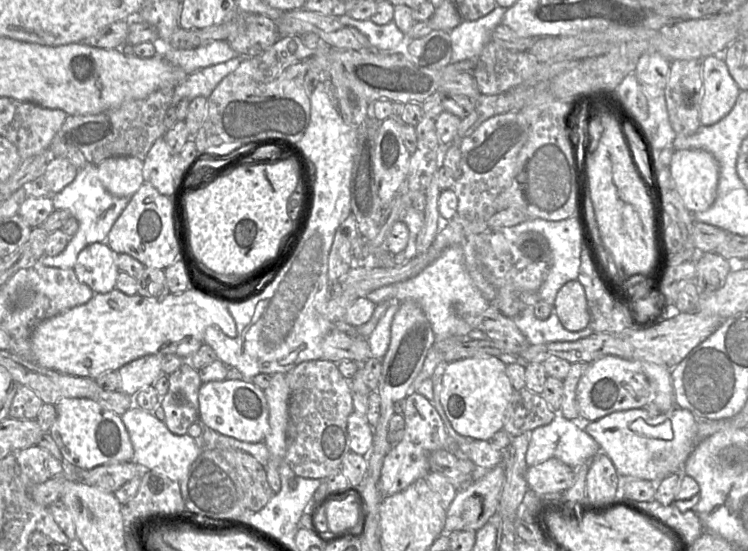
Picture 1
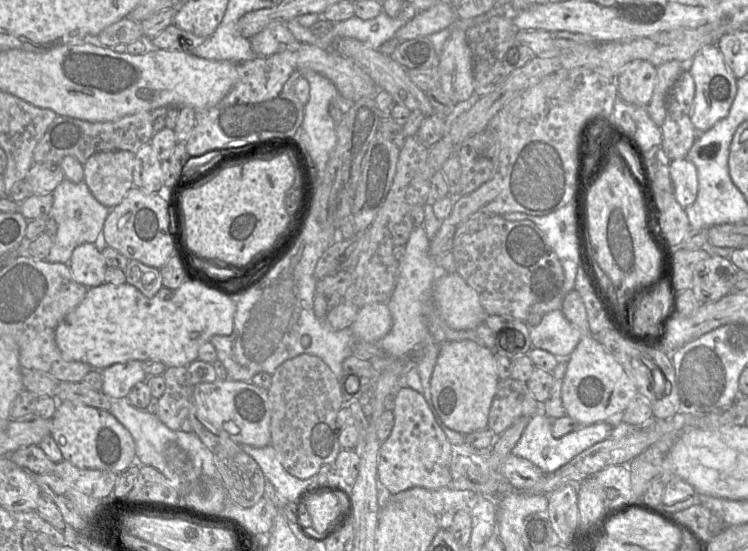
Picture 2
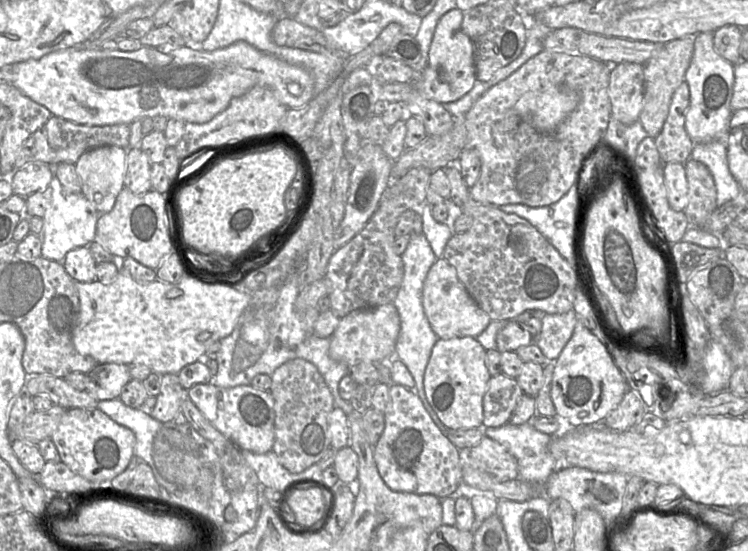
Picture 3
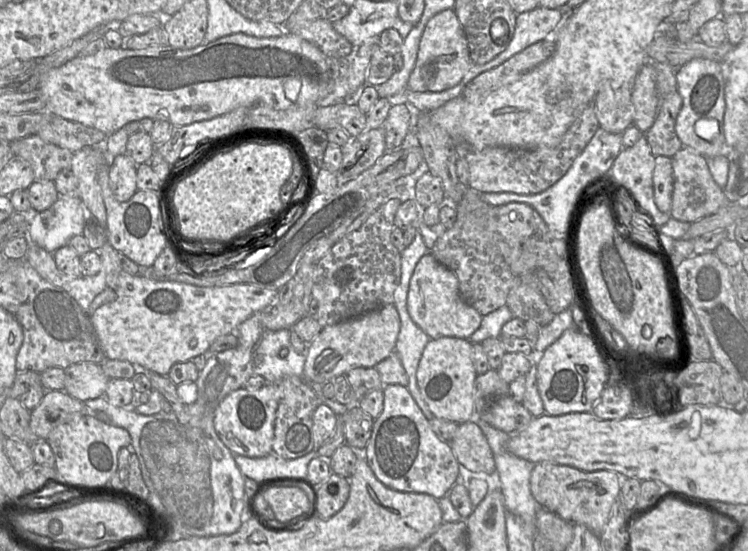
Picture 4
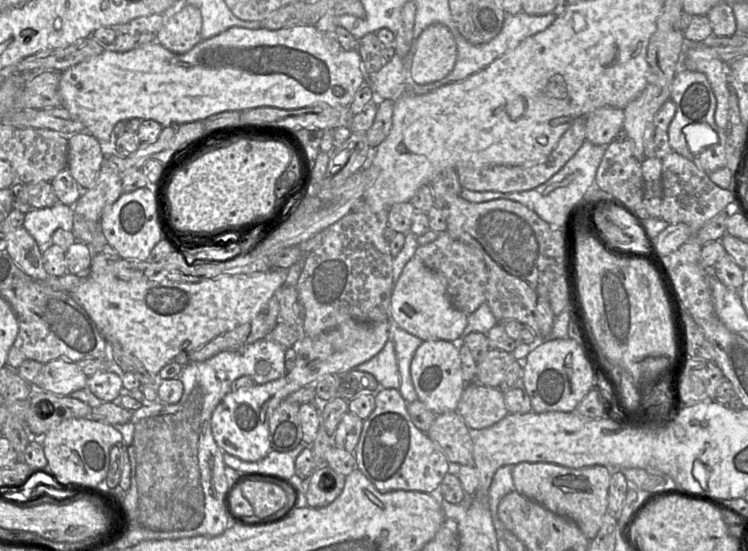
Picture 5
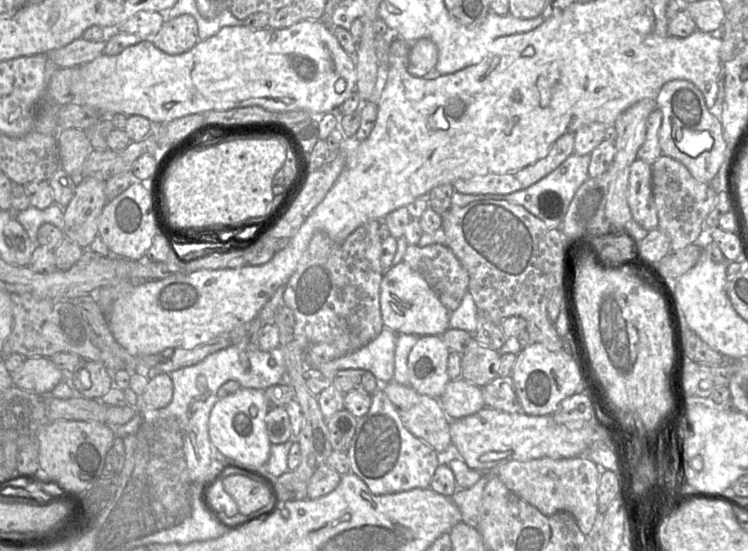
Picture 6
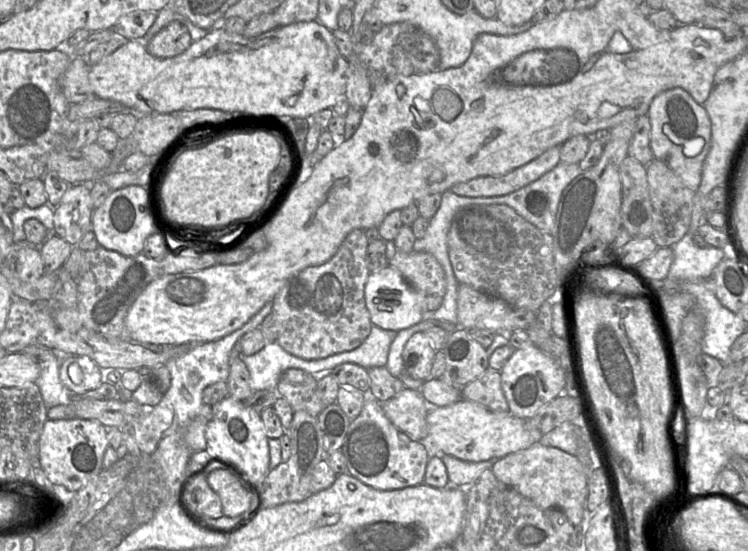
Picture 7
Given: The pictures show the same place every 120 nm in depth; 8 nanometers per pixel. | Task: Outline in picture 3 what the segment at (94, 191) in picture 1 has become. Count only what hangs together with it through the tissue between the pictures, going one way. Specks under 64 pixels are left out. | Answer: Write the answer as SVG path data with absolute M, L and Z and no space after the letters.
M57 186L52 187L52 201L42 217L41 257L62 262L66 254L76 248L88 246L95 241L96 226L100 213L82 193L66 193Z

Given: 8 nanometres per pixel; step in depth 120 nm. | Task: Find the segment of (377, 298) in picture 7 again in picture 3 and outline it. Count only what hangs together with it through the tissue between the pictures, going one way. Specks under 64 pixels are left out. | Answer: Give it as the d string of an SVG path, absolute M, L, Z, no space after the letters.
M438 258L429 269L423 285L422 304L425 315L438 338L476 337L491 319L467 292L457 272L444 258Z

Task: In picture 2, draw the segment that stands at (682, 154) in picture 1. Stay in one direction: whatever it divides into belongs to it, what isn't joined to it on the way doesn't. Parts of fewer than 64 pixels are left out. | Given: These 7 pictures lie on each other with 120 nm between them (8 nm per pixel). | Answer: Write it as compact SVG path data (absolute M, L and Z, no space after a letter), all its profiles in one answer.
M687 158L671 160L670 176L677 202L683 208L692 205L698 194L698 174L695 165Z

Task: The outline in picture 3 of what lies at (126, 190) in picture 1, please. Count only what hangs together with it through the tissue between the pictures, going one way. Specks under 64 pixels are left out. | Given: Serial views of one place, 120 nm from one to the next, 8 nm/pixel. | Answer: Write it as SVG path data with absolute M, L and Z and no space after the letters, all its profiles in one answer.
M100 146L83 153L75 163L81 193L100 214L110 212L125 187L127 149Z

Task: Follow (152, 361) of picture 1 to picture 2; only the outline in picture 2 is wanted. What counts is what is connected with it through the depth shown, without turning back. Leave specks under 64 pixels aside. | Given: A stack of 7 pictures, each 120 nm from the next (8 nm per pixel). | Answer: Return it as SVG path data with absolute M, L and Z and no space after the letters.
M140 360L114 363L102 370L102 392L111 398L126 398L129 390L139 381L146 381Z

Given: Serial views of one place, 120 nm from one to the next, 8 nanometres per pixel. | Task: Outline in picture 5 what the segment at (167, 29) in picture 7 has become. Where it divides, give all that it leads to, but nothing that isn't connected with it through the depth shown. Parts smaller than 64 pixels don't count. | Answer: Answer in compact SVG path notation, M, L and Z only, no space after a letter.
M185 4L176 14L166 17L156 33L156 41L177 54L190 51L202 40L201 11L190 4Z

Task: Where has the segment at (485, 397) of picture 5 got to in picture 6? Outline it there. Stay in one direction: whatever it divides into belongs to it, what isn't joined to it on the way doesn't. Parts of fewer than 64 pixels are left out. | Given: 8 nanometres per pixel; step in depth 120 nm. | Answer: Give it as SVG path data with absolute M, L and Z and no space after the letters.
M464 379L450 380L438 400L451 420L472 415L486 406L481 387Z

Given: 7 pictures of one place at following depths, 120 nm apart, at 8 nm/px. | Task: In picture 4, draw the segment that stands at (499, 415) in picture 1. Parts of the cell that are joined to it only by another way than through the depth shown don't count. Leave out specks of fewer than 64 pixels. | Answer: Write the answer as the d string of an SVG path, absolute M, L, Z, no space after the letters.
M440 337L430 339L424 348L416 373L417 383L424 401L439 419L462 424L477 416L474 399L477 373L472 361L472 347L469 339Z

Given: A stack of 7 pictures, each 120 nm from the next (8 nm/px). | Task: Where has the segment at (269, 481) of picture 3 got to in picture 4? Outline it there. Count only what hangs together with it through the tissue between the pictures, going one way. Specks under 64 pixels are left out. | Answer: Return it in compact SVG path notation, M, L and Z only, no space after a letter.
M312 451L297 459L284 459L273 452L263 457L233 455L243 476L258 482L276 476L307 477L308 464L318 457L318 452Z

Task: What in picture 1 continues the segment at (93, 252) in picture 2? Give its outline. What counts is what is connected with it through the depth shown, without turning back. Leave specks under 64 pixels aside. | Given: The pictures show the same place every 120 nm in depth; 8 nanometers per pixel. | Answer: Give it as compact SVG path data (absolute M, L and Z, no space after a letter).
M92 243L78 254L73 270L94 293L108 293L115 289L119 273L116 255L108 245Z

